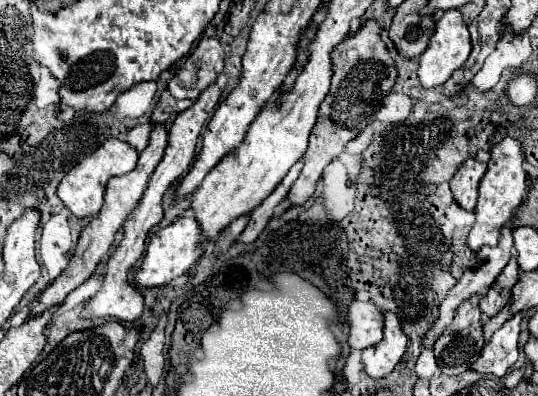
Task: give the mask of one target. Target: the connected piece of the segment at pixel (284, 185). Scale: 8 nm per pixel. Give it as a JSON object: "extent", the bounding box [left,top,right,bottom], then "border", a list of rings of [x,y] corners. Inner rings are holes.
{"extent":[238,18,398,242],"border":[[[374,18],[366,20],[358,32],[354,32],[344,42],[340,42],[340,46],[336,46],[336,50],[332,52],[332,62],[334,62],[332,86],[330,86],[330,92],[326,94],[324,102],[320,104],[318,120],[310,132],[310,146],[304,154],[304,160],[300,158],[290,168],[290,172],[284,176],[284,180],[276,186],[276,190],[256,210],[250,212],[250,222],[244,228],[244,232],[240,234],[240,238],[238,238],[240,242],[254,242],[258,238],[258,234],[264,230],[264,226],[272,218],[276,204],[288,194],[292,184],[294,186],[292,186],[288,198],[290,198],[290,204],[294,204],[294,206],[306,202],[314,194],[324,168],[342,152],[342,146],[346,146],[350,140],[354,140],[364,126],[368,126],[376,120],[376,110],[380,108],[382,98],[388,92],[392,92],[392,86],[396,84],[396,78],[398,78],[396,64],[390,56],[388,46],[380,38],[380,24]]]}

